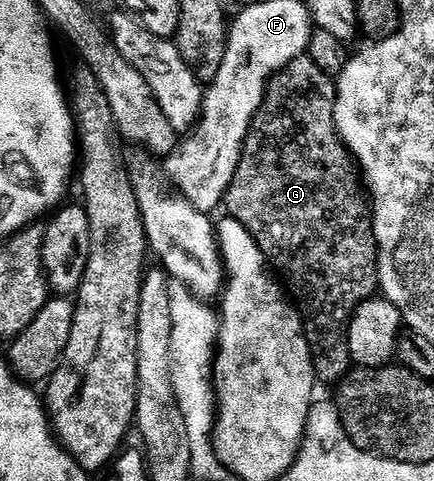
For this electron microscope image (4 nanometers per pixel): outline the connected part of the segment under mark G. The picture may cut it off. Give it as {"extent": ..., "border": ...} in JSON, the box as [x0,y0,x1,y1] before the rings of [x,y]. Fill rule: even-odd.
{"extent":[225,56,379,384],"border":[[[306,56],[289,60],[289,64],[285,64],[277,73],[272,74],[271,79],[267,82],[267,91],[264,92],[261,104],[251,121],[251,126],[247,129],[239,163],[233,172],[233,180],[229,180],[229,188],[225,195],[226,213],[230,217],[236,218],[241,224],[245,224],[245,228],[251,233],[253,240],[257,240],[264,259],[278,271],[281,278],[281,273],[283,273],[284,279],[282,278],[282,281],[288,287],[292,286],[289,294],[303,319],[303,335],[307,337],[307,343],[311,346],[311,363],[315,369],[316,379],[320,383],[331,382],[330,384],[338,383],[352,365],[351,357],[347,351],[347,319],[351,317],[357,304],[361,304],[376,293],[379,285],[377,260],[375,259],[375,237],[371,231],[370,217],[365,216],[365,194],[361,189],[360,179],[357,177],[357,167],[351,154],[339,139],[339,133],[335,131],[334,107],[335,78],[321,72],[321,68],[317,68],[317,64],[313,64],[313,60]]]}

